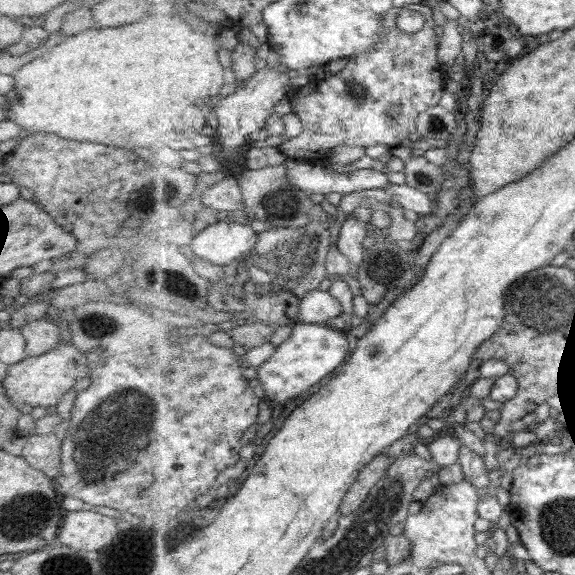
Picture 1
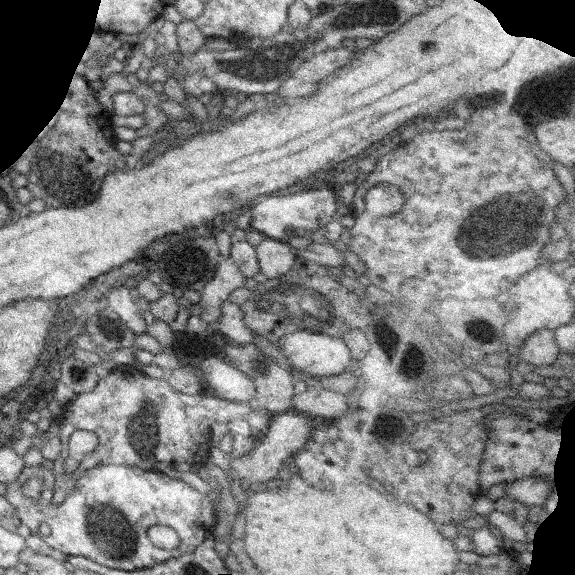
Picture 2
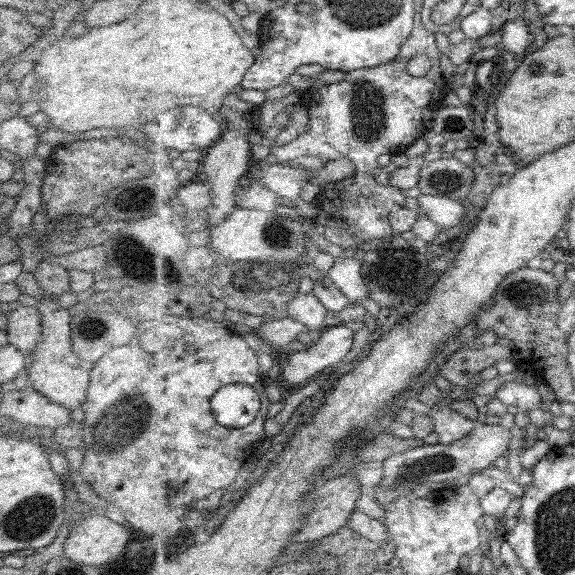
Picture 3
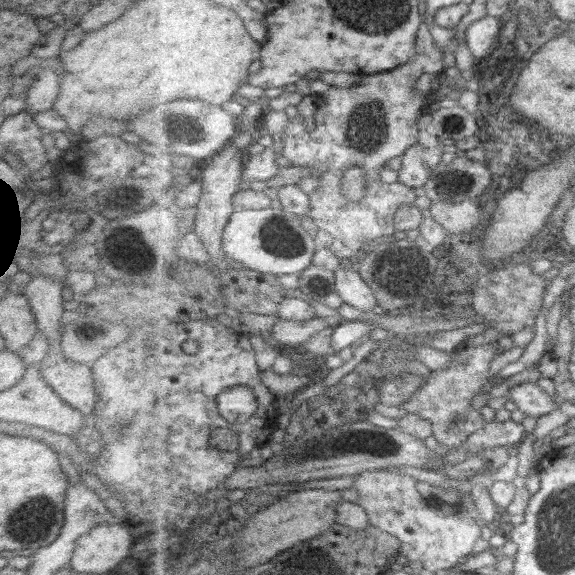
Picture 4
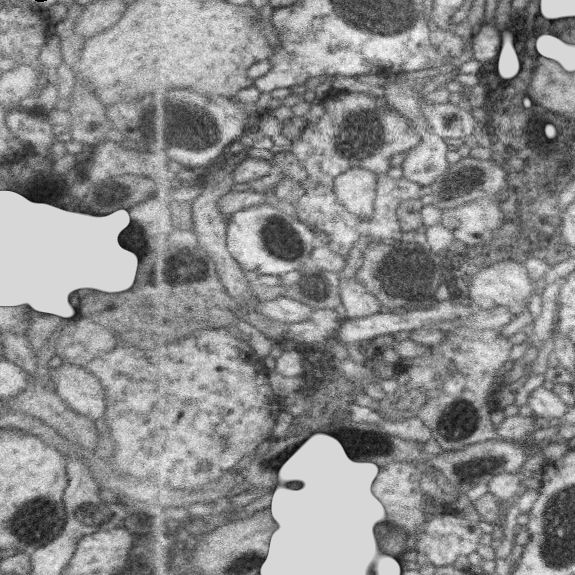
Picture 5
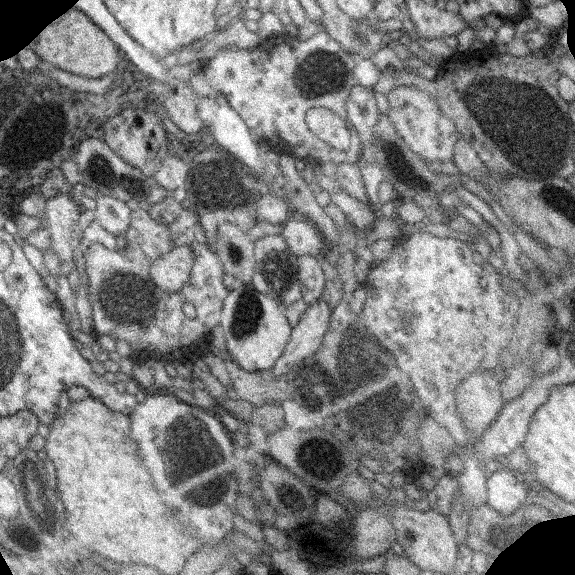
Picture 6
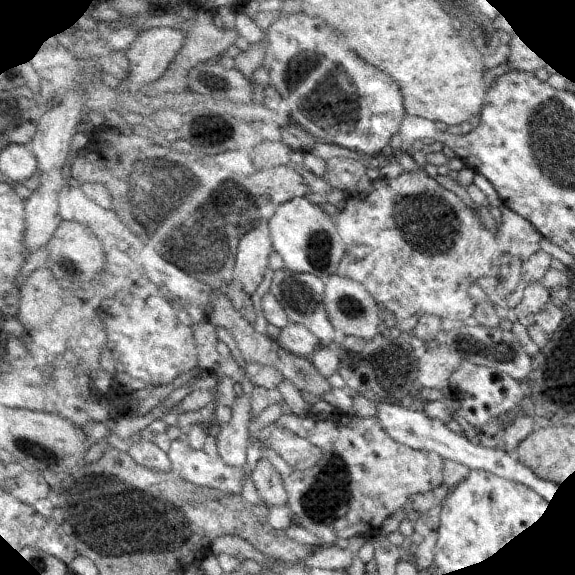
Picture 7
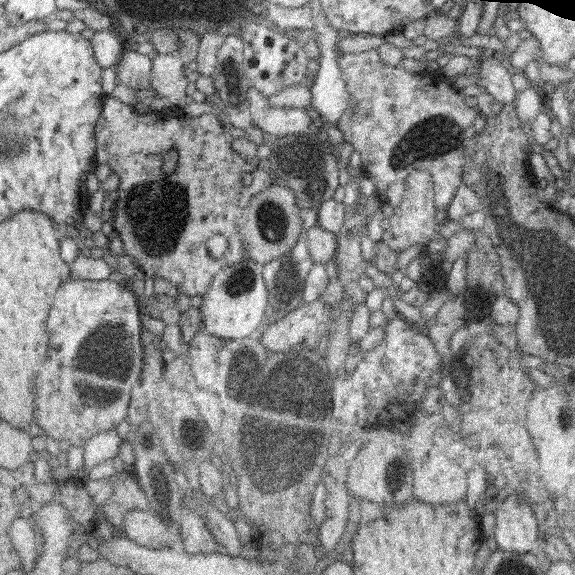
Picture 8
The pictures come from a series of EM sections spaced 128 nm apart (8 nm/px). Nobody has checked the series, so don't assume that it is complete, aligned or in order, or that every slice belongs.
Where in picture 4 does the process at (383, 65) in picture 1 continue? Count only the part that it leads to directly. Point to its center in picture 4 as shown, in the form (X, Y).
(364, 127)

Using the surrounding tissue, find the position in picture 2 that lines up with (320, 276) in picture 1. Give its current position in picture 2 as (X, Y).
(253, 285)

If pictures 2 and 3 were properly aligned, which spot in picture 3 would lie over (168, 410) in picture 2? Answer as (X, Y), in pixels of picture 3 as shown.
(348, 127)

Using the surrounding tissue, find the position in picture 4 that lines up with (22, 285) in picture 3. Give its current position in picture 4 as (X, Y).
(22, 285)

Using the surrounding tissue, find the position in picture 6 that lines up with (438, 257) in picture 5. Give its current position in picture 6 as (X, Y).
(190, 169)

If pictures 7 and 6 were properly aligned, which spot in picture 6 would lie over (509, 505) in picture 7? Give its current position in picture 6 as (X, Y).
(143, 13)

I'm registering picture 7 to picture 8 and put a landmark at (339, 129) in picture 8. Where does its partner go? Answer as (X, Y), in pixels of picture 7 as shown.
(392, 417)

